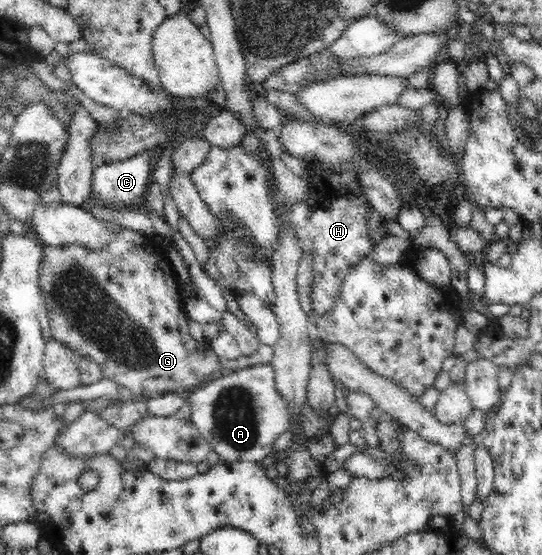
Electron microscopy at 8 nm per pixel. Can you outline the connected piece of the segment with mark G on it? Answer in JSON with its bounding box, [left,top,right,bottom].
[39,221,225,399]

